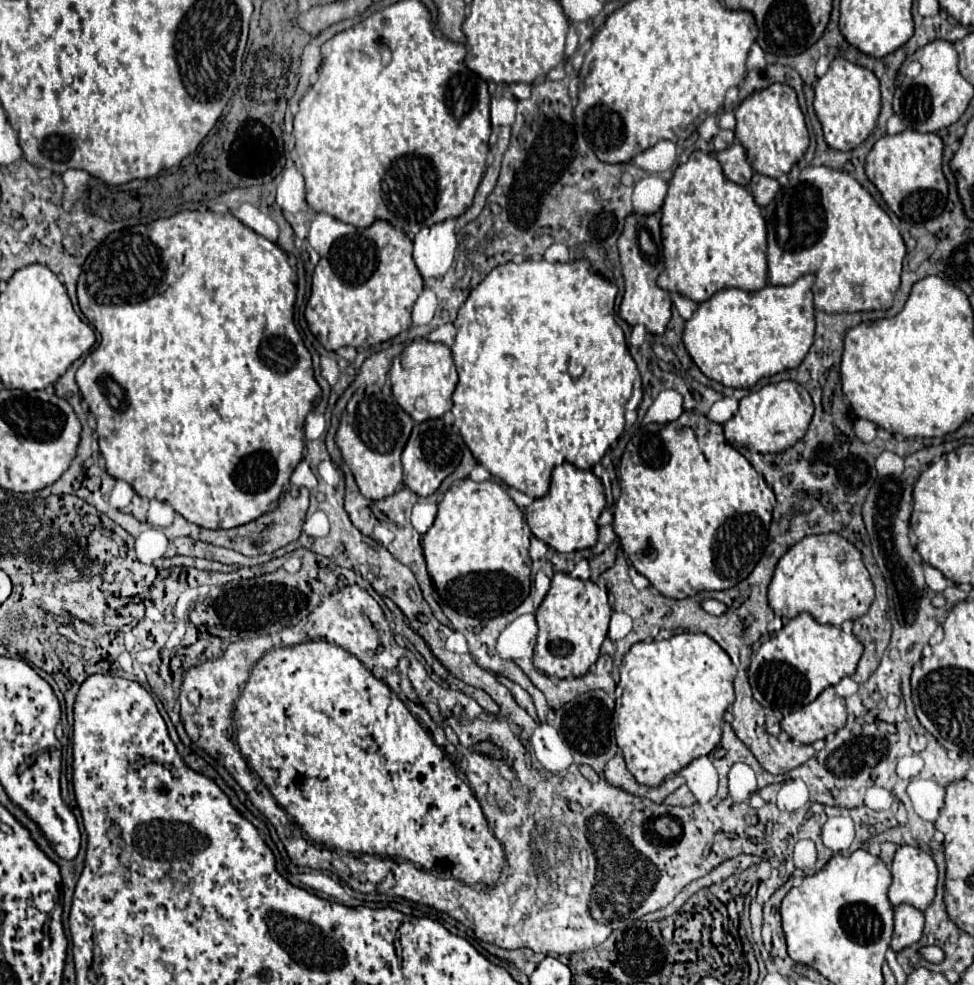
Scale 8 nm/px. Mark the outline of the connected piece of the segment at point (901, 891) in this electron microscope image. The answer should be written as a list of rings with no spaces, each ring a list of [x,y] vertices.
[[[900,846],[892,862],[892,884],[888,898],[894,906],[912,904],[926,910],[936,894],[938,870],[928,852],[918,846]]]

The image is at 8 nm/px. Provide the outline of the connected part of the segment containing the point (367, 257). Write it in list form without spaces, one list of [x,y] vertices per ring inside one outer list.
[[[376,222],[370,228],[362,228],[356,234],[336,240],[328,256],[320,258],[312,274],[312,294],[306,304],[304,318],[308,322],[310,332],[326,350],[336,352],[342,346],[368,348],[386,342],[388,338],[394,338],[402,330],[410,328],[410,312],[420,294],[422,276],[418,274],[416,264],[412,260],[412,242],[388,222]]]

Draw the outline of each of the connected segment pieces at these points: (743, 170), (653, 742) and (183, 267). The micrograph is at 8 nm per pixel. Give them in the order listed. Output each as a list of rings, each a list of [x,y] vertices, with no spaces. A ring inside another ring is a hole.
[[[734,142],[732,146],[728,146],[726,150],[718,152],[716,154],[716,160],[720,162],[722,170],[724,170],[724,176],[740,186],[746,186],[748,180],[752,178],[752,168],[750,164],[746,162],[746,152],[742,148],[740,142]]]
[[[682,632],[660,642],[638,642],[628,650],[620,666],[620,682],[616,690],[615,738],[626,760],[626,768],[638,784],[658,788],[666,776],[680,772],[700,756],[708,756],[720,744],[722,716],[734,702],[734,676],[736,666],[730,664],[730,656],[704,633]]]
[[[228,192],[211,200],[204,201],[198,210],[184,210],[170,216],[170,218],[158,218],[148,226],[134,226],[134,228],[126,228],[126,230],[118,230],[112,232],[102,244],[98,244],[90,256],[86,258],[84,266],[82,266],[82,274],[78,278],[78,306],[82,310],[82,314],[86,316],[86,320],[100,332],[100,342],[98,346],[84,356],[82,366],[76,370],[76,384],[80,388],[80,394],[84,398],[84,402],[88,404],[90,412],[96,416],[96,434],[98,434],[98,444],[100,444],[100,452],[106,460],[106,472],[118,480],[126,480],[140,496],[144,498],[156,498],[162,502],[168,502],[180,516],[184,516],[188,522],[198,524],[200,528],[236,528],[242,526],[246,522],[256,520],[258,516],[262,516],[264,512],[270,512],[272,508],[276,508],[278,498],[282,492],[288,490],[288,482],[290,482],[290,474],[294,472],[296,464],[302,460],[302,452],[304,452],[304,436],[302,436],[302,426],[304,426],[304,418],[308,412],[312,412],[316,398],[320,396],[320,386],[314,378],[314,368],[312,368],[312,356],[306,350],[300,334],[294,326],[294,300],[296,300],[296,273],[289,264],[288,252],[282,251],[276,244],[272,244],[270,240],[266,240],[264,236],[256,234],[254,230],[246,228],[236,216],[232,216],[229,212],[229,199],[225,196]]]

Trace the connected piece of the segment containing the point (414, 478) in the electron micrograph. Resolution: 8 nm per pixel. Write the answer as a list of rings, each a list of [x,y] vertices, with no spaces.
[[[426,420],[422,424],[416,424],[406,448],[402,452],[402,466],[404,466],[404,484],[416,492],[418,496],[430,496],[438,490],[442,480],[454,472],[454,468],[460,464],[464,452],[464,440],[458,434],[458,428],[446,426],[442,420]]]

